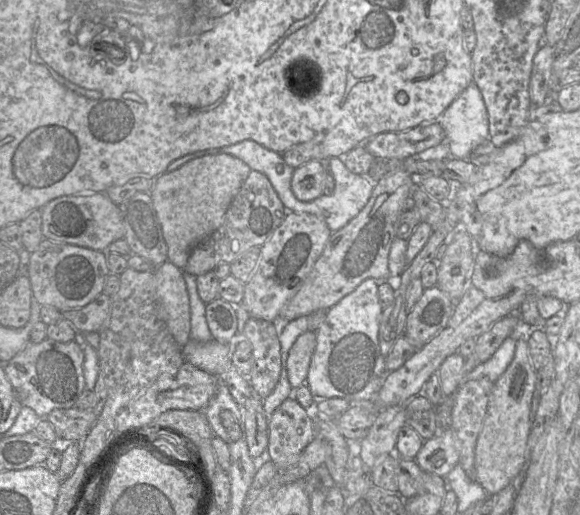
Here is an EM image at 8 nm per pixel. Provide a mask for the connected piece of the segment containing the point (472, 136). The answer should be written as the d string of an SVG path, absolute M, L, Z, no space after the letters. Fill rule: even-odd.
M471 82L438 119L451 155L469 159L489 138L489 118L482 94Z

